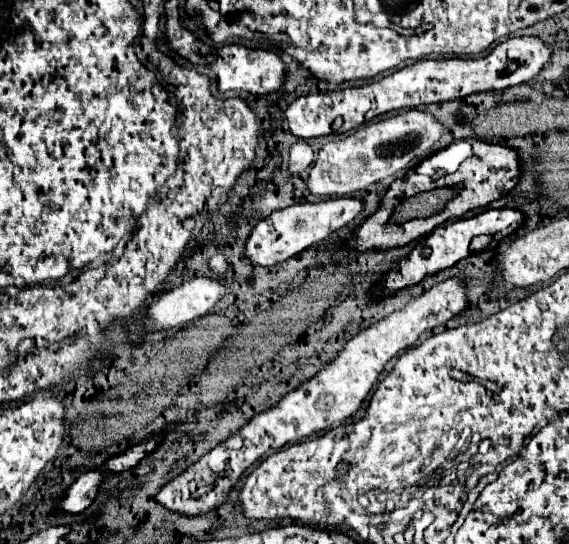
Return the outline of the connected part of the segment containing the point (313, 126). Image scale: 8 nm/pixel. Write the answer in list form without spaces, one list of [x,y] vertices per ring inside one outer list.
[[[510,37],[496,45],[486,57],[480,59],[420,59],[392,75],[362,87],[344,87],[326,93],[310,93],[298,97],[286,109],[290,131],[296,137],[320,137],[328,133],[346,133],[362,123],[396,109],[412,109],[418,105],[442,103],[462,99],[478,91],[500,91],[512,85],[534,79],[552,57],[552,47],[540,37]]]

